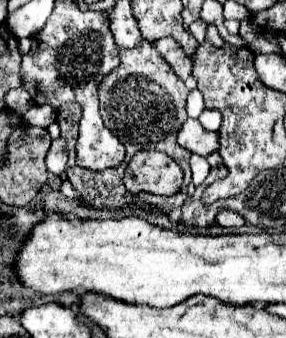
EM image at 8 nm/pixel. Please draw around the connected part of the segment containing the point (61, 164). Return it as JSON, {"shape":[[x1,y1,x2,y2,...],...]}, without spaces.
{"shape":[[57,138,51,142,51,148,47,152,47,170,53,172,53,174,63,174,65,172,65,166,67,166,67,160,69,160,69,154,67,154,67,144,63,138]]}

